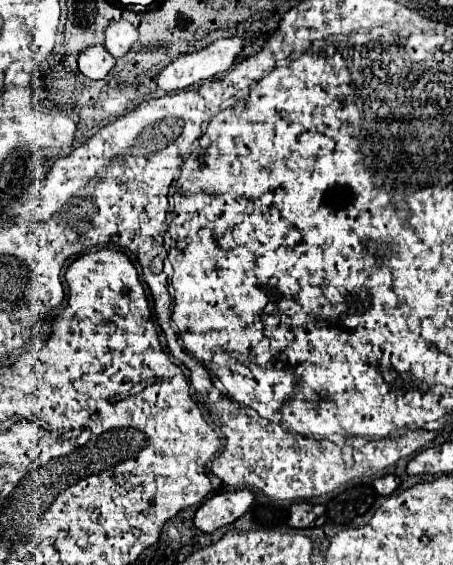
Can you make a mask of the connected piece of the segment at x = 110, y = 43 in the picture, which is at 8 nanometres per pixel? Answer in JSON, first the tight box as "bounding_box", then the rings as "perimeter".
{"bounding_box":[105,20,139,58],"perimeter":[[[117,20],[117,22],[109,24],[109,28],[105,30],[105,48],[111,56],[121,58],[129,52],[131,44],[137,40],[137,36],[139,36],[139,32],[131,22]]]}

